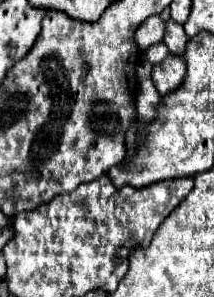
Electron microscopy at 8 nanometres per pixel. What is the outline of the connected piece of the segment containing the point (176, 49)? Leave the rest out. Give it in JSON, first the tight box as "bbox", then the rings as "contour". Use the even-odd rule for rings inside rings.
{"bbox":[164,19,188,57],"contour":[[[172,19],[168,21],[166,25],[166,35],[164,35],[164,43],[168,45],[170,53],[172,55],[178,55],[178,57],[184,57],[184,51],[186,51],[186,43],[188,43],[188,37],[182,29],[182,25],[174,23]]]}

